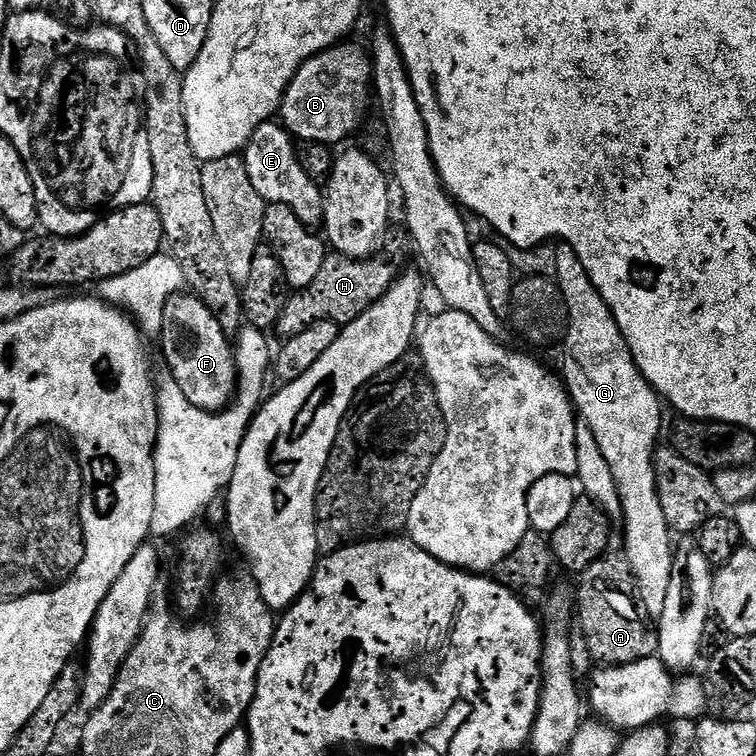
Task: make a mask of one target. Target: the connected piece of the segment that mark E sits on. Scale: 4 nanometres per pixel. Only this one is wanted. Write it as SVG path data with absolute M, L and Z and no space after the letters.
M269 122L258 126L242 155L246 174L250 174L254 190L258 190L265 202L290 206L290 210L294 210L294 214L298 214L298 218L309 226L319 225L323 221L325 193L321 185L312 180L306 170L302 170L296 157L294 137L283 123Z

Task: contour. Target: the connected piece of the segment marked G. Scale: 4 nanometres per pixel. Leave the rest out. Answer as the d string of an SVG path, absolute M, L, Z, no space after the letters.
M561 243L557 247L558 270L555 277L562 298L568 311L568 327L562 344L568 349L564 352L564 372L562 383L583 423L594 430L594 438L602 449L602 458L610 465L610 474L614 474L614 482L620 495L620 511L624 520L623 555L628 557L634 570L636 585L640 591L640 601L649 617L659 618L662 610L666 610L666 594L670 591L670 574L674 566L674 539L666 522L664 507L660 501L660 482L656 467L656 450L660 436L660 407L662 401L656 391L646 382L646 378L638 370L634 358L630 354L630 346L626 346L626 338L622 338L622 330L618 330L618 322L614 322L614 314L610 314L610 306L602 302L602 294L594 290L594 282L590 282L590 274L586 274L586 266L578 262L578 254L569 244Z

